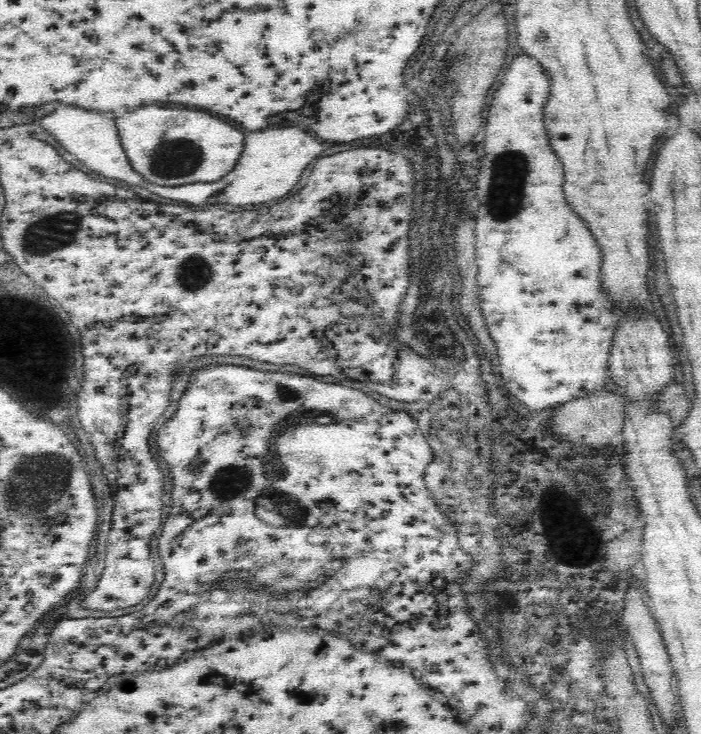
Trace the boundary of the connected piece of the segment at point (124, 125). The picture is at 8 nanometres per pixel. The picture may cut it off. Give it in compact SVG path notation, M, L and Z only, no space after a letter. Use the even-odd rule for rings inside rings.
M142 106L114 120L128 162L152 184L214 182L230 172L244 148L245 132L204 112Z

